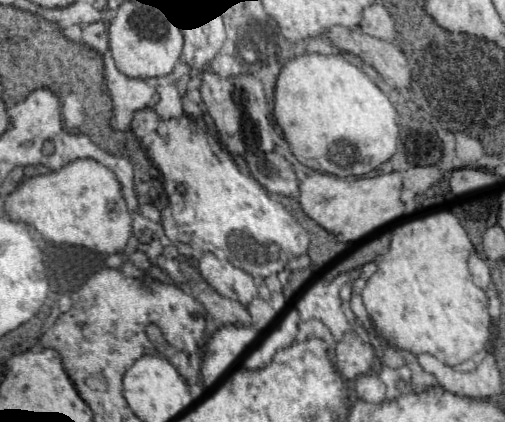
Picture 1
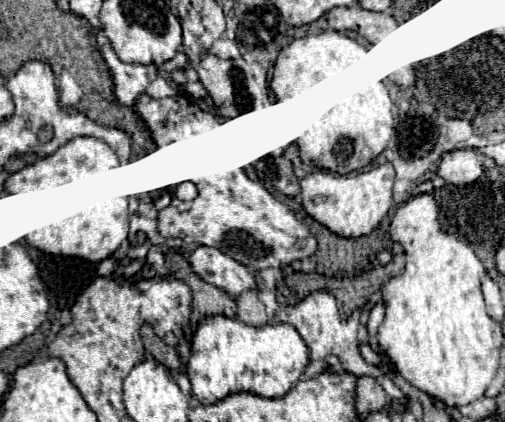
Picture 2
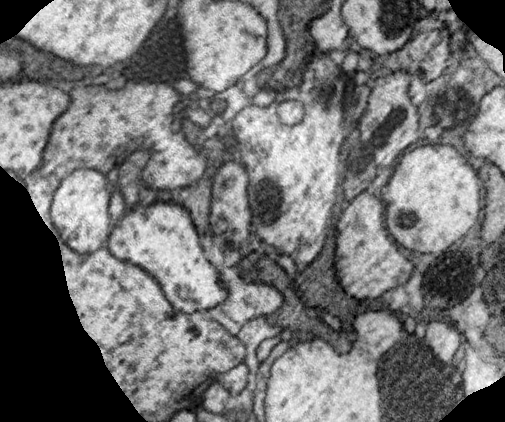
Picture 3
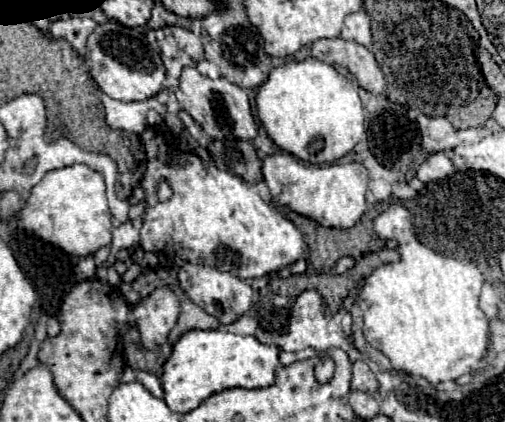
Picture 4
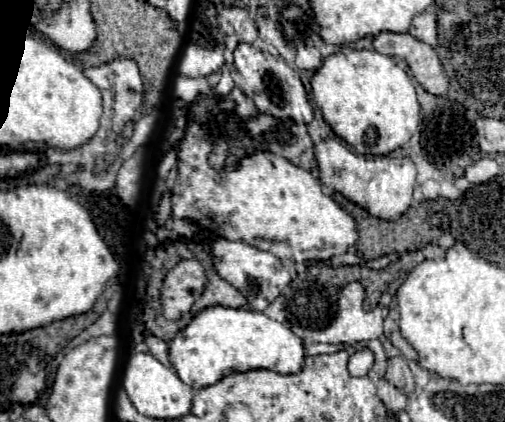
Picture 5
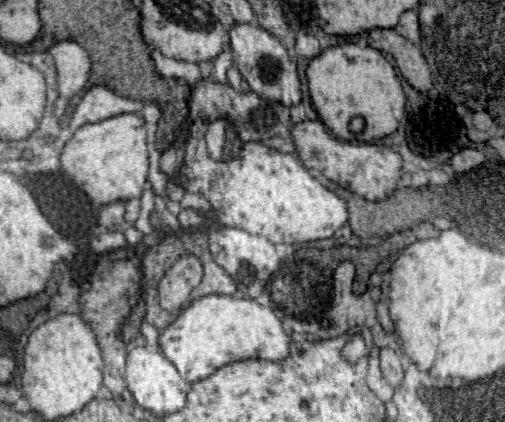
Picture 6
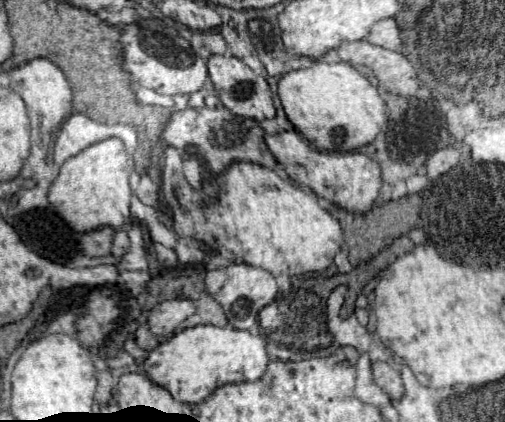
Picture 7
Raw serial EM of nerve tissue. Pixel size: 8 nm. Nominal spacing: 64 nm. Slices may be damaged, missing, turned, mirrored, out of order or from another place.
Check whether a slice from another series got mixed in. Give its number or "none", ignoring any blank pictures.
none

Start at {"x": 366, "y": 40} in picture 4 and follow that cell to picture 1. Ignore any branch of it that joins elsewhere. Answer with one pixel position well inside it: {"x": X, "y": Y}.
{"x": 377, "y": 23}

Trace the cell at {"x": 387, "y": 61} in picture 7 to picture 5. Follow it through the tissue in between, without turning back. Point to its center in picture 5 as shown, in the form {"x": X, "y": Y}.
{"x": 426, "y": 69}

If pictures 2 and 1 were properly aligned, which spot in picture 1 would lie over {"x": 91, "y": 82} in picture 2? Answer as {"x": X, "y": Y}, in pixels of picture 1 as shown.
{"x": 98, "y": 105}

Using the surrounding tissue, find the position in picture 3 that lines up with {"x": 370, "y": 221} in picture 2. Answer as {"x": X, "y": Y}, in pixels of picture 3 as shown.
{"x": 359, "y": 289}

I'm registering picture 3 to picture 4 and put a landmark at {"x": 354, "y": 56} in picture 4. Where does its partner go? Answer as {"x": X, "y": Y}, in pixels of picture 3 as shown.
{"x": 500, "y": 206}

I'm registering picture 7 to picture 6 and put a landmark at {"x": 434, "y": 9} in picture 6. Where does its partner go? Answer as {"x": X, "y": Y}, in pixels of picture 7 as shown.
{"x": 415, "y": 5}

